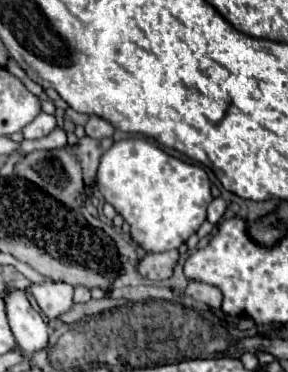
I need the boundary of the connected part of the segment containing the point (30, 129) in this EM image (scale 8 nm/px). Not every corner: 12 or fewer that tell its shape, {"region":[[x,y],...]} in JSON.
{"region":[[40,114],[24,126],[22,136],[26,140],[46,136],[56,118]]}

